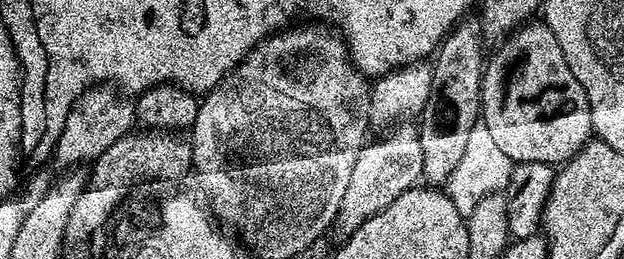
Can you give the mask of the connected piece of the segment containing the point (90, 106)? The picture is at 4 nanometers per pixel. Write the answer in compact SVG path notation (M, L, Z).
M93 86L69 110L69 118L65 118L61 138L57 138L53 153L54 163L59 163L63 170L75 170L80 166L90 165L101 153L109 150L113 142L128 135L136 127L134 103L118 91L115 93L110 90L115 91L107 86Z

